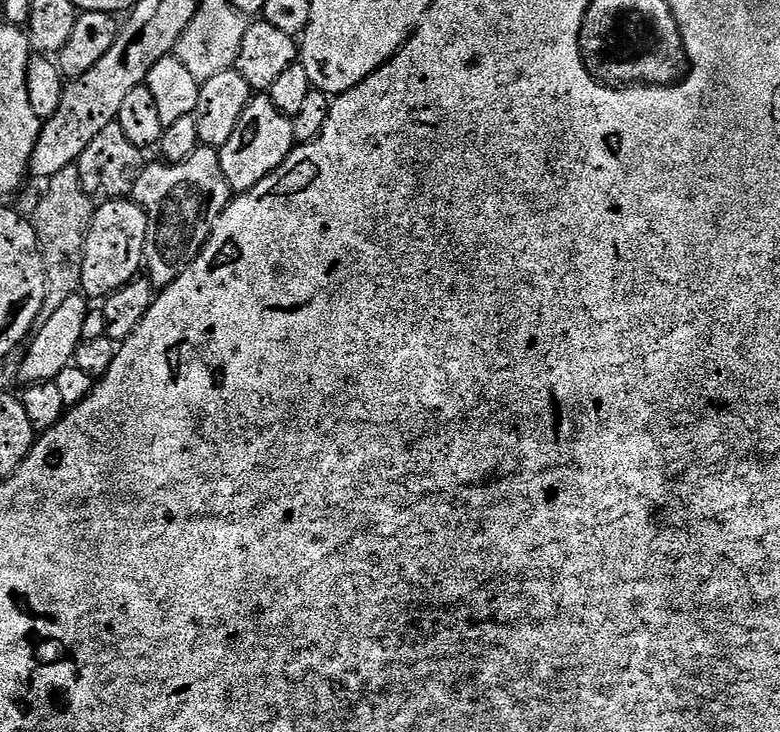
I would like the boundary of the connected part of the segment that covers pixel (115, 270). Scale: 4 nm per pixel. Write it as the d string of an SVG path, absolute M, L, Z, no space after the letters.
M108 198L105 204L95 209L92 213L92 225L86 238L84 257L82 258L82 278L80 286L83 295L88 298L100 296L107 298L113 296L119 288L125 288L137 279L136 271L141 270L145 263L144 246L147 242L147 214L132 198Z

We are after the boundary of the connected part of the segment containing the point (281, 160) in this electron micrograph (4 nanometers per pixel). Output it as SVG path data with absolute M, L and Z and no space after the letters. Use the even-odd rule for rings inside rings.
M271 102L248 104L238 122L238 130L234 130L228 145L219 149L224 177L235 193L246 194L283 167L295 146L292 120L284 115L276 104Z

